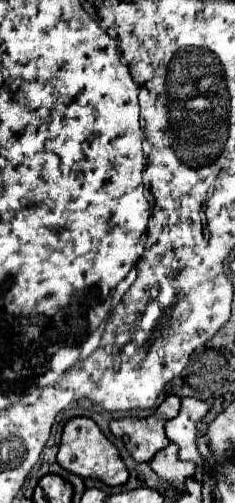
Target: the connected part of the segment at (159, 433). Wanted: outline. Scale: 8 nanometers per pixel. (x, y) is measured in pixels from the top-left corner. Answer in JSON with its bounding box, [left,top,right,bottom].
[110,395,180,463]

